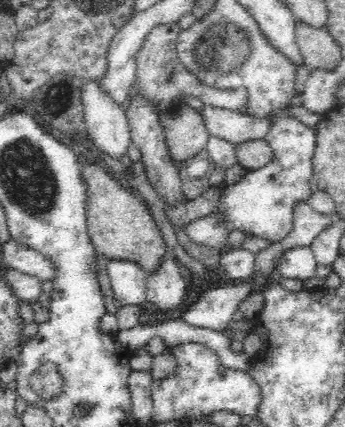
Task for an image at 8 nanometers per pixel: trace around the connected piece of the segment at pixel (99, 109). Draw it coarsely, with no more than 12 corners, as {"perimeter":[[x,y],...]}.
{"perimeter":[[85,79],[86,134],[100,152],[120,159],[130,147],[123,105]]}

